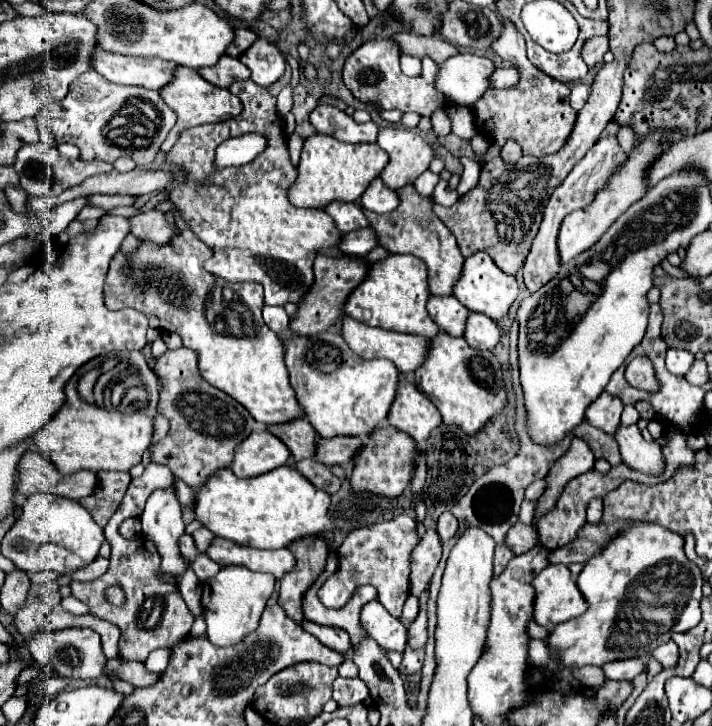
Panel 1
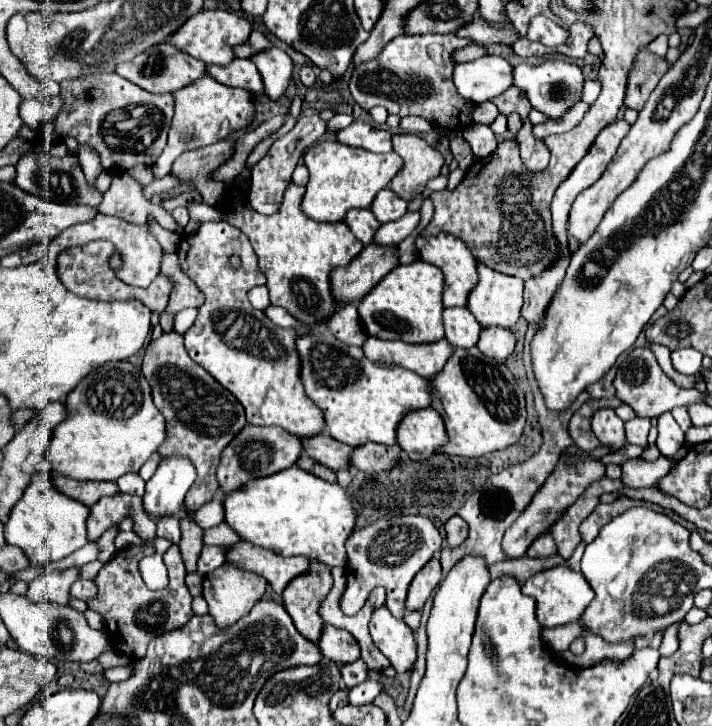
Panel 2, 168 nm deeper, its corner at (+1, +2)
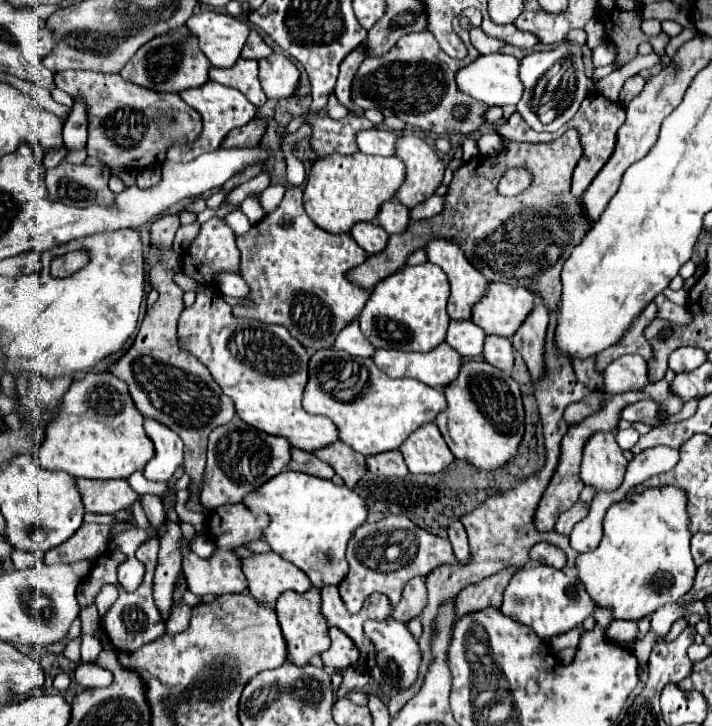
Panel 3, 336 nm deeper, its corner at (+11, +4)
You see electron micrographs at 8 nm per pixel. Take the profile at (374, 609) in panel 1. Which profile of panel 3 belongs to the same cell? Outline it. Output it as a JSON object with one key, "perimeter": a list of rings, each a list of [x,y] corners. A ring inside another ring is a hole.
{"perimeter":[[[369,620],[365,624],[365,634],[371,638],[371,642],[375,644],[377,650],[377,666],[381,668],[383,674],[383,682],[397,692],[409,690],[419,674],[419,666],[421,666],[421,648],[415,642],[415,638],[411,636],[411,632],[407,630],[405,624],[397,622],[397,620],[387,620],[387,622],[377,622],[377,620]]]}

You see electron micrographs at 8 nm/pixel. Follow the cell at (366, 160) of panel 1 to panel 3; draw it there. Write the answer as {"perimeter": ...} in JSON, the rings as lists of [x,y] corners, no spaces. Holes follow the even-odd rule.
{"perimeter":[[[367,154],[329,156],[317,160],[305,184],[303,204],[309,218],[331,234],[349,234],[353,224],[371,222],[377,218],[379,208],[391,200],[405,180],[405,164],[397,156],[381,158]]]}

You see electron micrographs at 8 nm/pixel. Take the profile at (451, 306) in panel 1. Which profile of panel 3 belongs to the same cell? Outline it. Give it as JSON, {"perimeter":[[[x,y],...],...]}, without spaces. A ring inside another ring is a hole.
{"perimeter":[[[451,320],[447,330],[447,344],[455,348],[463,358],[477,358],[483,354],[485,332],[471,320]]]}

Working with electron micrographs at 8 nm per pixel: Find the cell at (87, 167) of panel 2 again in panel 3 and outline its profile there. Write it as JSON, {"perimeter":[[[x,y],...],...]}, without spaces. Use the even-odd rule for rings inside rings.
{"perimeter":[[[75,100],[73,102],[73,110],[63,126],[63,140],[65,140],[65,148],[71,150],[79,150],[85,148],[87,142],[87,112],[85,112],[85,102],[83,100]]]}

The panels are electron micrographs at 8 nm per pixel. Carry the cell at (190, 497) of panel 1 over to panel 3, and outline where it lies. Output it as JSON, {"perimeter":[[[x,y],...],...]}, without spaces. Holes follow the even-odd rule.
{"perimeter":[[[181,602],[181,604],[177,604],[177,606],[173,606],[171,608],[173,612],[171,612],[171,618],[169,618],[169,624],[167,624],[167,634],[179,634],[179,632],[183,632],[185,628],[187,628],[187,624],[189,624],[189,618],[191,618],[191,608],[185,604],[185,602]]]}

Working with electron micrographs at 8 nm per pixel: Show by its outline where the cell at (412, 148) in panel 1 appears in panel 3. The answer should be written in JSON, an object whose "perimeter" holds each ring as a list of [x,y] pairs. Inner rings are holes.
{"perimeter":[[[399,136],[397,158],[407,166],[407,178],[395,198],[407,208],[415,208],[441,186],[445,166],[435,150],[419,136]]]}

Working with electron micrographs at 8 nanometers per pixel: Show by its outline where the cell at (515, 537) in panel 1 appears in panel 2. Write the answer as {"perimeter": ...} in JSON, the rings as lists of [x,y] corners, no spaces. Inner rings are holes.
{"perimeter":[[[541,534],[529,548],[527,548],[527,556],[529,558],[547,558],[551,554],[555,554],[555,542],[551,538],[551,534]]]}

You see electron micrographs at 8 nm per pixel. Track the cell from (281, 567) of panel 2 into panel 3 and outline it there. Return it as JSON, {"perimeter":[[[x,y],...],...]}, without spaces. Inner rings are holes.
{"perimeter":[[[275,552],[243,558],[243,574],[249,580],[251,596],[265,606],[273,606],[277,598],[287,590],[305,594],[311,588],[305,572],[301,572],[297,566],[289,564]]]}

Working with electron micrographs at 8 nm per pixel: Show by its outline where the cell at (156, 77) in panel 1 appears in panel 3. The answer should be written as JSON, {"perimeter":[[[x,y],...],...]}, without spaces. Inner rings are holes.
{"perimeter":[[[181,26],[169,34],[155,36],[147,44],[143,44],[141,50],[125,64],[125,68],[119,72],[125,80],[139,84],[143,88],[159,90],[159,92],[183,92],[187,88],[197,88],[205,82],[209,82],[209,60],[199,50],[197,36],[189,32],[187,26]]]}

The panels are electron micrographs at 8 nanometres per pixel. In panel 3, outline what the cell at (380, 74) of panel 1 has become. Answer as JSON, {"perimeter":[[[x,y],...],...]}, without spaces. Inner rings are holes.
{"perimeter":[[[429,31],[407,34],[395,44],[389,54],[381,58],[365,58],[361,62],[353,80],[353,102],[363,110],[379,108],[383,116],[399,116],[407,124],[425,132],[467,136],[485,124],[485,112],[489,110],[489,106],[473,100],[471,96],[465,96],[455,84],[455,74],[477,54],[479,52],[473,48],[473,44],[469,44],[469,56],[465,60],[455,60],[439,48],[435,36],[429,34]],[[459,102],[471,108],[469,118],[463,122],[451,118],[451,110]]]}

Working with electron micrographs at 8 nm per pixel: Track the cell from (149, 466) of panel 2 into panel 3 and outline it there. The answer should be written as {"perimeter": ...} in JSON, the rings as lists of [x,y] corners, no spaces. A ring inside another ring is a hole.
{"perimeter":[[[141,471],[134,472],[127,478],[131,488],[142,496],[143,494],[155,494],[161,496],[167,490],[167,484],[147,480]]]}

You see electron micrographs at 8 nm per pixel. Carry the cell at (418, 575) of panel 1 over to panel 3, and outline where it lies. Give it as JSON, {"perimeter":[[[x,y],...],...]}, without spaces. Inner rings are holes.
{"perimeter":[[[413,578],[407,582],[405,590],[403,590],[403,598],[401,602],[393,608],[393,620],[399,622],[409,622],[413,618],[417,618],[423,608],[425,608],[425,600],[427,600],[427,590],[425,590],[425,580],[423,578]]]}

